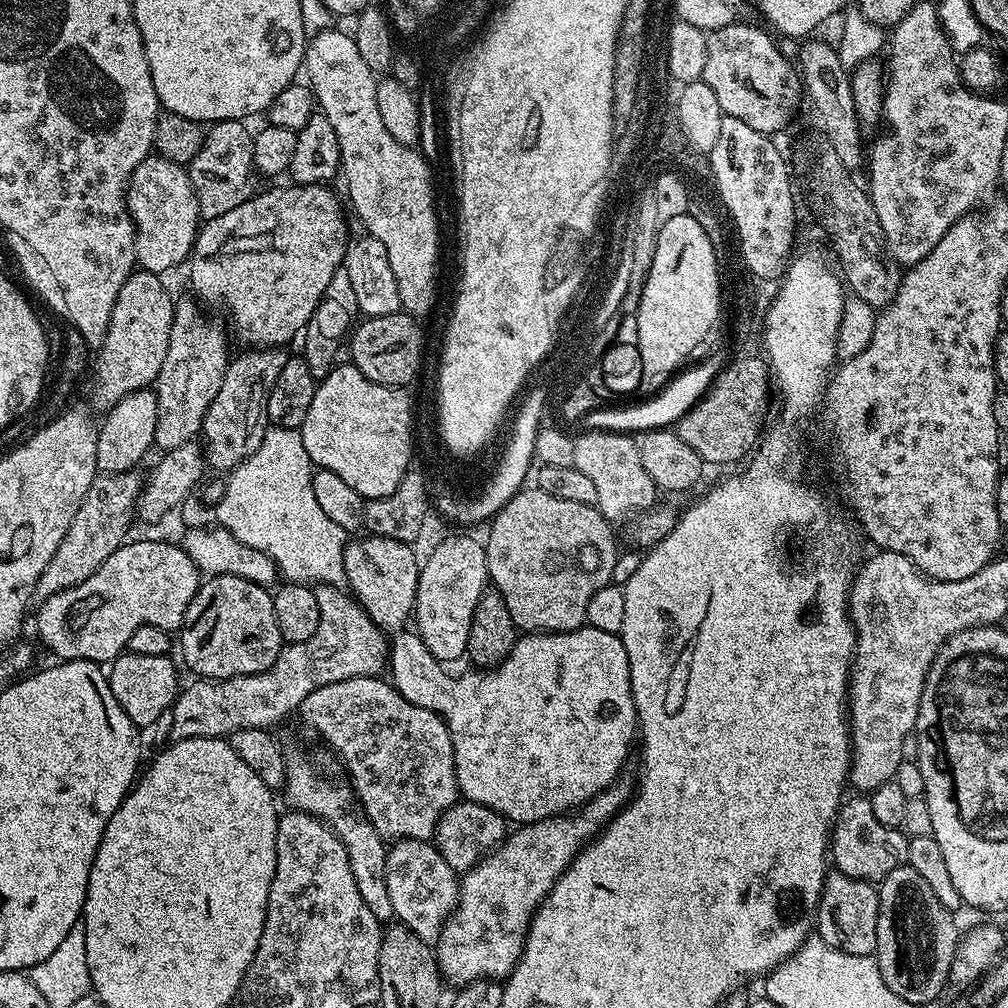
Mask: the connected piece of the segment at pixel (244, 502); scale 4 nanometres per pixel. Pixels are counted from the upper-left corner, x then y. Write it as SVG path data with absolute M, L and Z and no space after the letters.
M269 427L258 450L227 473L224 497L212 516L246 546L262 550L276 563L285 581L319 586L345 583L343 552L346 533L326 518L312 489L314 465L298 428Z

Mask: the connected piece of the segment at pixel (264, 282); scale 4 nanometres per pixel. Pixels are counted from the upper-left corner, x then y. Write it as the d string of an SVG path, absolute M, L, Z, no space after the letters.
M298 184L287 186L288 188L272 188L269 192L253 194L242 206L234 206L234 210L229 210L226 214L218 214L218 218L204 220L199 232L196 233L196 242L192 246L190 265L192 264L192 288L197 292L195 295L201 301L205 300L214 307L224 307L228 311L228 316L232 319L232 324L236 327L236 336L244 346L252 348L274 348L277 346L288 346L291 339L299 332L303 332L304 327L310 322L322 294L326 294L326 286L330 286L330 278L345 263L345 256L350 245L348 238L348 224L344 221L344 212L340 209L340 200L331 192L331 187L323 184Z

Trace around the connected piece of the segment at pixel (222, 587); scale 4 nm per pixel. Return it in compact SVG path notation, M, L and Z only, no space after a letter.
M214 576L205 579L198 591L194 594L194 598L190 602L190 606L184 615L184 623L178 629L178 652L184 655L184 660L188 663L188 668L197 677L206 680L225 680L226 678L234 678L235 676L249 676L250 674L258 674L264 672L278 658L282 647L280 639L280 631L278 630L278 618L274 618L274 602L272 601L272 592L265 585L255 584L246 578L238 578L237 576Z

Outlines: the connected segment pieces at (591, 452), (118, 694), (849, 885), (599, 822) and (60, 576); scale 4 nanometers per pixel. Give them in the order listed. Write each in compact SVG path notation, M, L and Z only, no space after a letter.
M584 430L581 433L581 436L577 435L574 439L572 466L594 482L597 494L595 507L599 508L608 521L617 522L616 520L624 519L627 521L633 514L647 510L657 503L658 489L653 478L650 478L642 466L639 443L631 435L595 430Z
M125 651L111 661L106 672L108 685L114 698L118 698L118 706L126 710L133 724L152 724L176 703L176 698L182 691L182 683L180 684L180 676L176 673L176 664L172 659L171 655L155 656Z
M835 870L829 871L822 881L820 905L816 907L814 921L815 931L827 944L834 946L834 950L842 950L842 954L871 956L876 951L879 905L880 893L875 883L850 878Z
M620 778L571 814L519 825L512 830L516 832L509 831L505 835L503 842L493 852L478 861L470 871L463 873L459 877L460 896L456 900L456 911L444 923L442 934L434 945L441 977L447 983L449 980L450 983L456 984L455 986L463 986L475 980L503 981L508 977L524 952L528 928L532 925L540 903L548 897L560 875L572 865L572 860L580 853L580 849L593 836L599 836L605 824L610 823L616 817L616 813L628 803L633 791L633 785L628 785L624 778Z
M131 470L97 475L90 490L86 490L86 498L82 498L82 506L78 506L78 514L74 514L74 522L70 522L70 530L66 530L66 538L58 542L50 566L46 566L42 578L38 578L36 596L41 601L86 582L86 578L90 578L90 574L94 574L94 570L98 570L98 566L129 539L128 527L132 524L132 516L134 520L137 515L142 491L142 476L138 473Z

